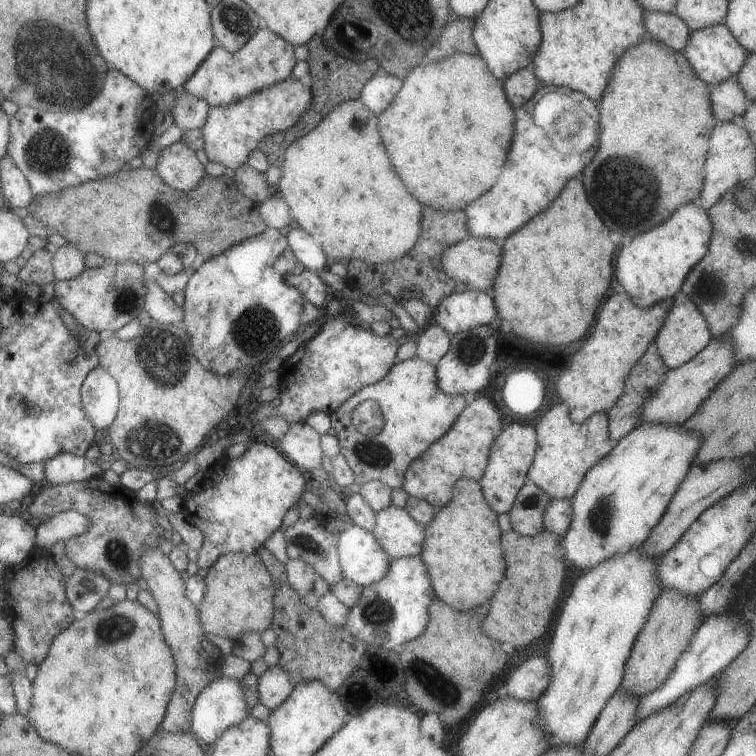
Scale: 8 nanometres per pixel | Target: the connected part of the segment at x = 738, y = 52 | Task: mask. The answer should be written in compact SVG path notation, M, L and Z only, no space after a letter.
M725 24L691 31L683 53L688 58L694 72L707 85L717 85L730 78L736 78L744 66L745 60L749 57L749 52L736 40Z

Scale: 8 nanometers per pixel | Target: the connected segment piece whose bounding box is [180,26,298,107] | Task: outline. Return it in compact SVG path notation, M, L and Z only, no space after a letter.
M264 26L260 27L236 52L226 51L224 47L216 47L180 90L205 100L211 107L231 105L263 88L292 78L297 61L294 45Z

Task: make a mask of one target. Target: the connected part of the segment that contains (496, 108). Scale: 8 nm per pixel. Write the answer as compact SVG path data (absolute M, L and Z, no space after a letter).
M455 52L428 66L415 66L408 73L400 92L379 114L379 131L408 192L424 206L452 212L464 210L496 184L512 146L515 120L515 108L506 96L503 82L492 74L485 60L479 54Z

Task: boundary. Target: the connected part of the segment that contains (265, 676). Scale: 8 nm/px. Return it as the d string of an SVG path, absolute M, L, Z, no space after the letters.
M278 664L258 677L259 702L272 712L278 708L293 691L289 674Z

